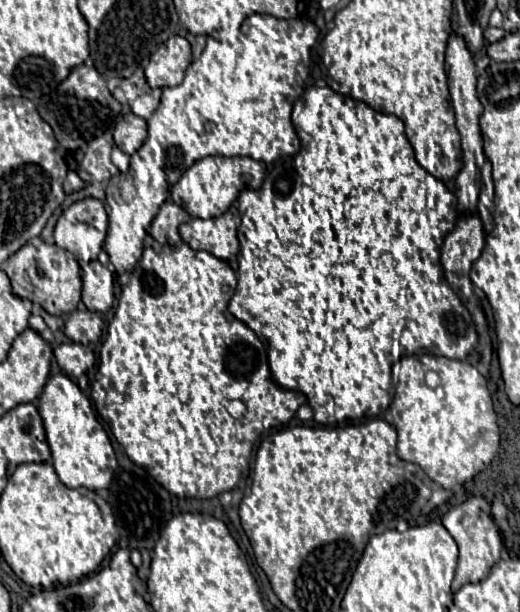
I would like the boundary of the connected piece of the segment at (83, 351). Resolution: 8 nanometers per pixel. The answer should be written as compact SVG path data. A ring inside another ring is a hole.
M60 344L54 348L56 362L68 376L82 376L90 366L94 366L94 352L84 344Z

